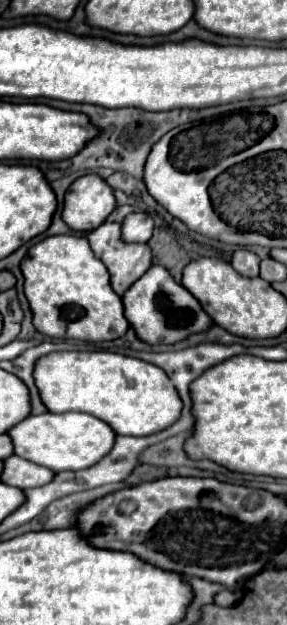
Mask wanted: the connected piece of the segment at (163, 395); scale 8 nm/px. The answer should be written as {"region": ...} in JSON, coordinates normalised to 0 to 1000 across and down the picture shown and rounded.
{"region":[[[185,563],[178,570],[150,570],[122,586],[122,611],[136,614],[136,630],[150,634],[150,646],[164,646],[171,659],[296,659],[366,672],[429,698],[519,698],[561,691],[610,678],[638,656],[617,621],[561,589],[401,563]]]}

